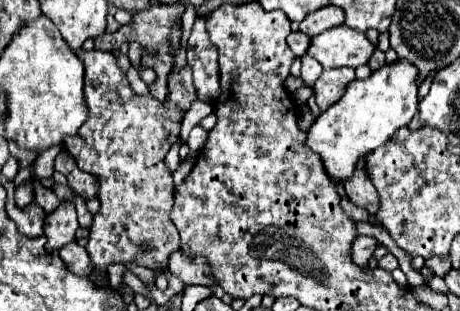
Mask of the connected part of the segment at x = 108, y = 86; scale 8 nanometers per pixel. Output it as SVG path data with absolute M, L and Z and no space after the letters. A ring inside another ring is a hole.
M80 50L78 56L86 66L84 98L88 118L76 136L66 138L66 150L78 168L96 176L100 184L100 210L94 214L86 250L94 266L100 268L114 262L134 262L150 268L156 268L156 264L166 266L168 256L180 248L180 236L170 220L174 184L164 158L172 144L178 142L180 122L196 100L192 70L188 66L172 70L168 74L166 102L160 102L152 94L136 94L130 88L114 54ZM144 240L152 244L152 252L140 256Z

